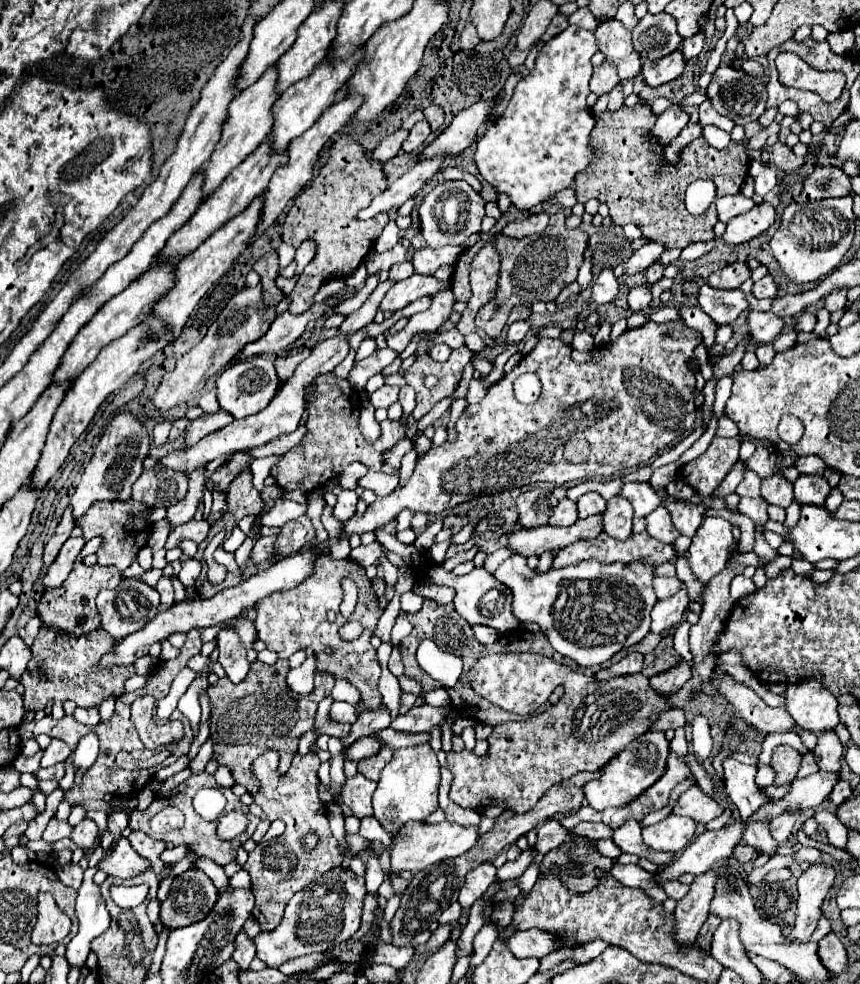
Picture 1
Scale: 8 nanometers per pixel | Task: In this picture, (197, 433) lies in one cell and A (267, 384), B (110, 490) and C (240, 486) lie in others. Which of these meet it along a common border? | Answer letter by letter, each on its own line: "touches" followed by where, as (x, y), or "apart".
A: touches (227, 412)
B: apart
C: apart

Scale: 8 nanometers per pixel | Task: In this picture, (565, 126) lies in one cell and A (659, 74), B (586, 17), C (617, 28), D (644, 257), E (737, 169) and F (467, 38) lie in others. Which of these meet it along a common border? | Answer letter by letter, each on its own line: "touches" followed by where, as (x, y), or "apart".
A: apart
B: touches (582, 27)
C: touches (596, 41)
D: apart
E: touches (594, 156)
F: apart

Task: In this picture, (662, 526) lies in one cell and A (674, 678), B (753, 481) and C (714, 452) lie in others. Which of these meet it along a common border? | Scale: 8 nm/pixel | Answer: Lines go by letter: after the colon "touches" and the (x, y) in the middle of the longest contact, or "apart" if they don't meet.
A: apart
B: apart
C: apart

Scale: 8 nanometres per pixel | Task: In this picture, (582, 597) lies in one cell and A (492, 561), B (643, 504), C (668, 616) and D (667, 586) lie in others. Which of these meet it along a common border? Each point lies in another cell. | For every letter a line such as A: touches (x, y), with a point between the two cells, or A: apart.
A: touches (502, 562)
B: apart
C: touches (650, 616)
D: touches (654, 589)

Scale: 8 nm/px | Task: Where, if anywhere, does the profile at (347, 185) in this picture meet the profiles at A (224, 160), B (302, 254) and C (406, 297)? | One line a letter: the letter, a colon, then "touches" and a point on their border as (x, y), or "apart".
A: apart
B: touches (315, 252)
C: apart

